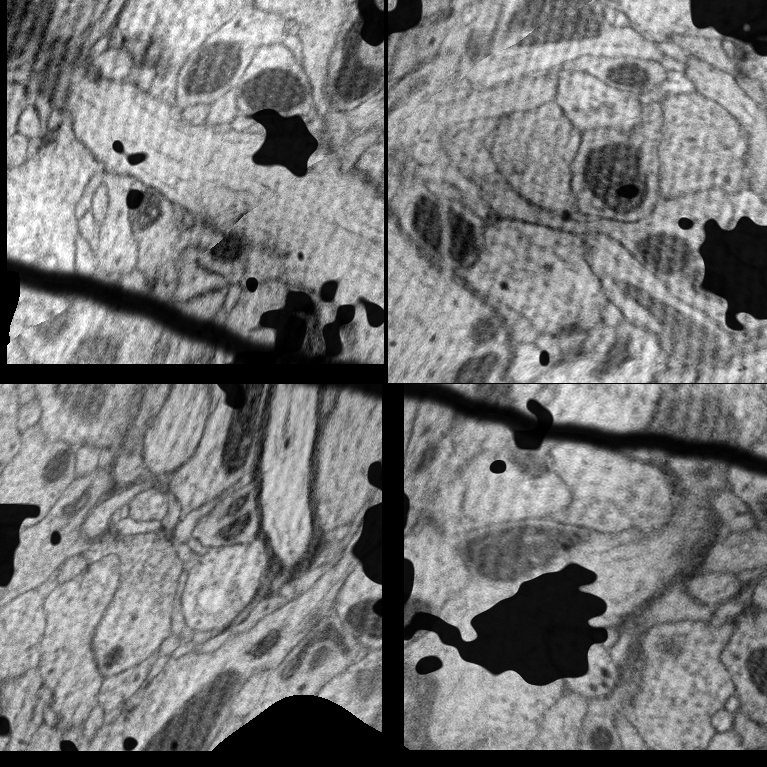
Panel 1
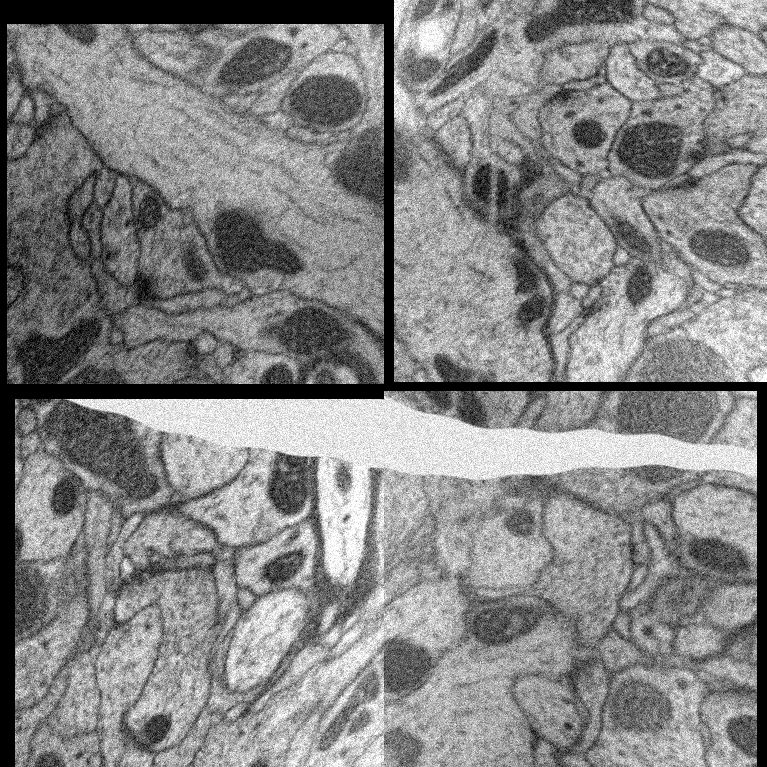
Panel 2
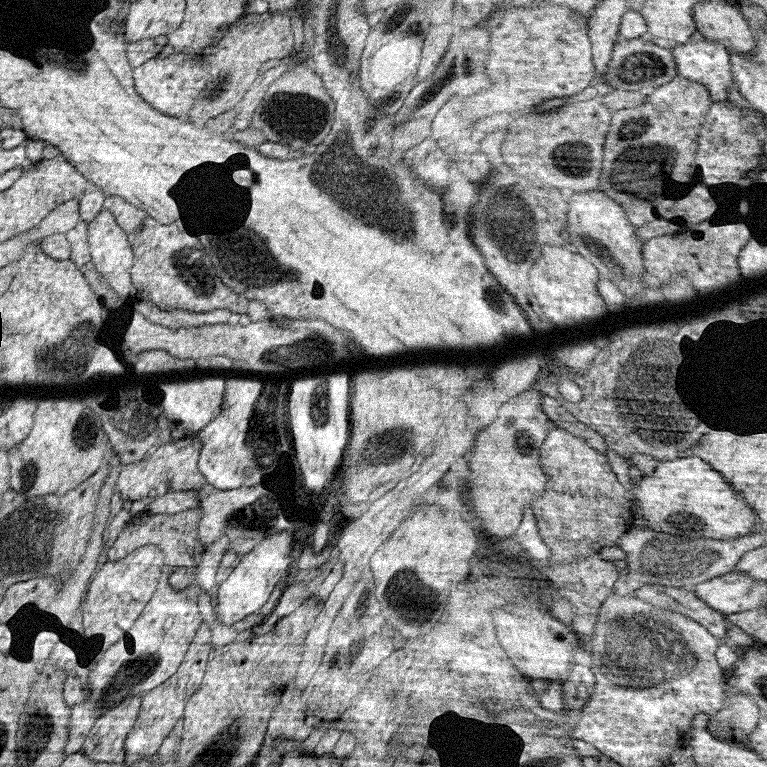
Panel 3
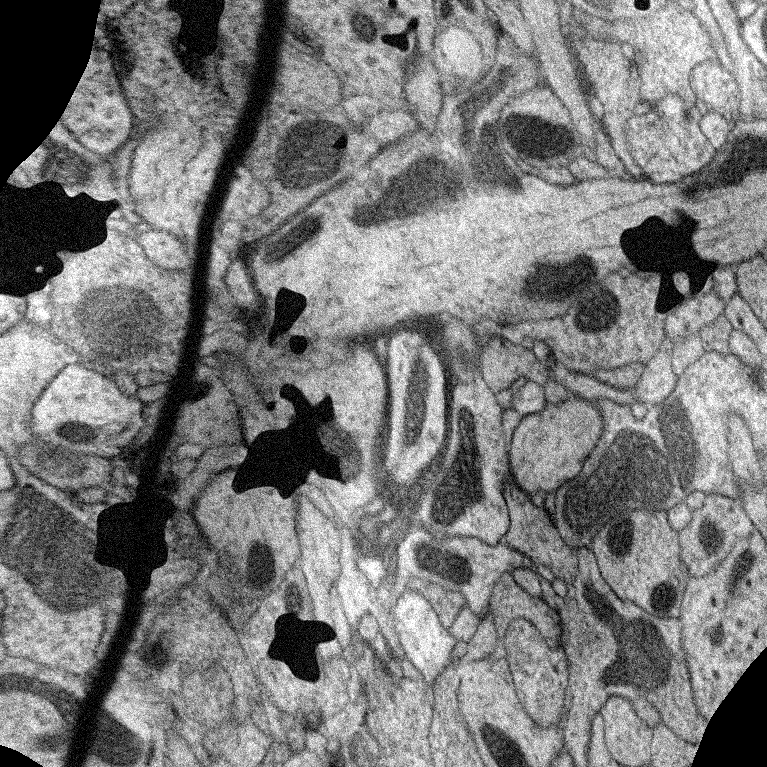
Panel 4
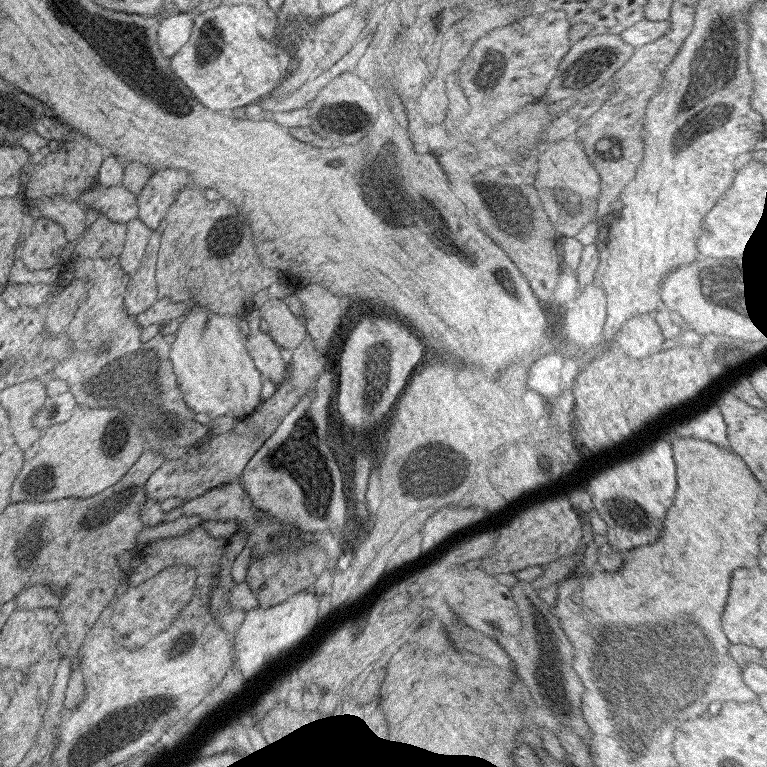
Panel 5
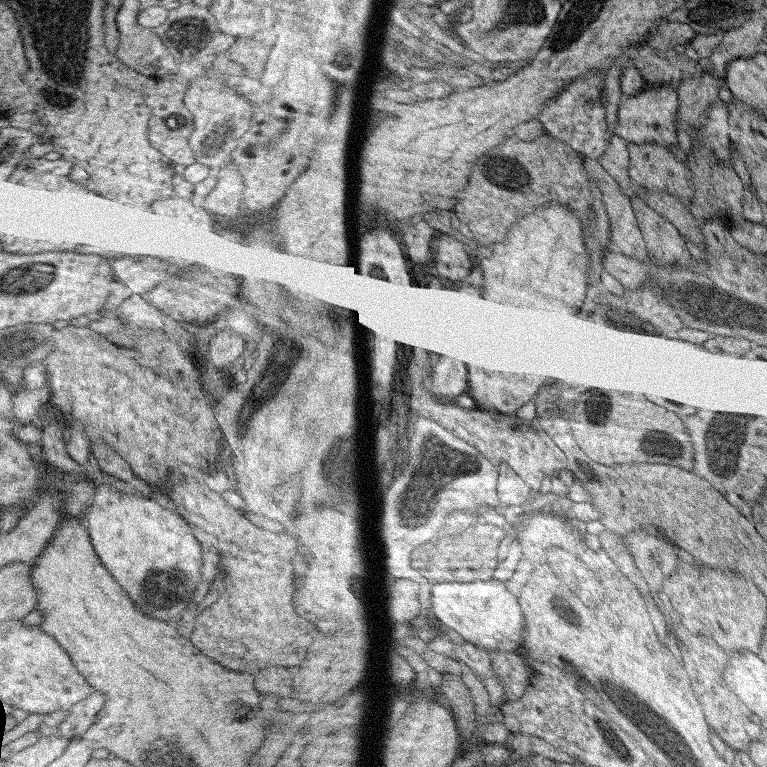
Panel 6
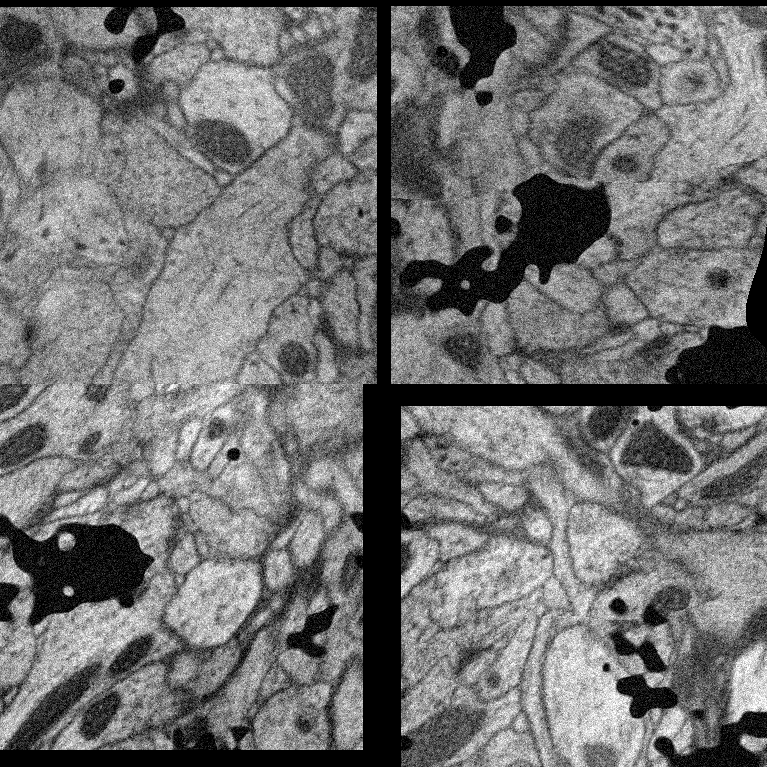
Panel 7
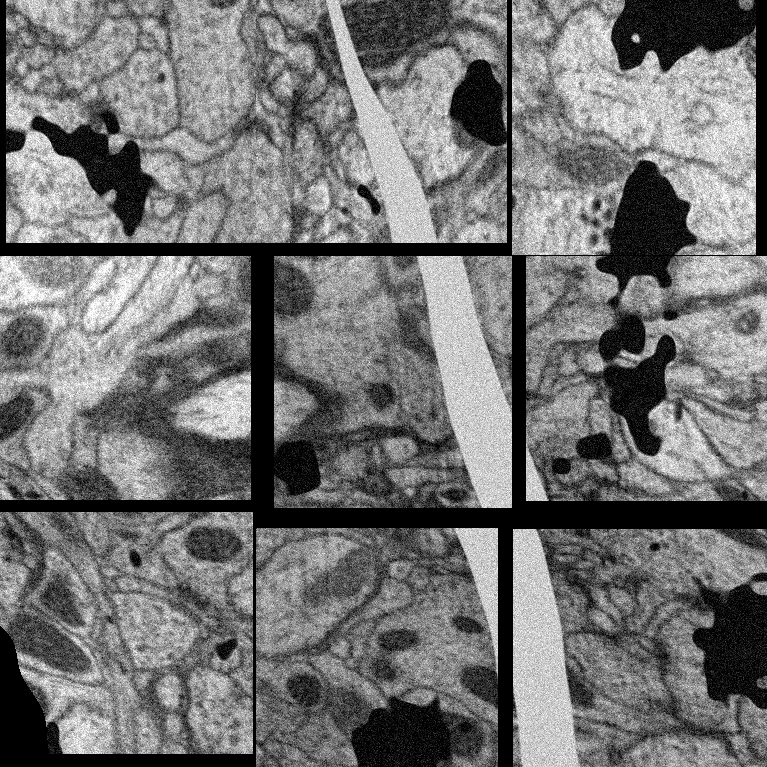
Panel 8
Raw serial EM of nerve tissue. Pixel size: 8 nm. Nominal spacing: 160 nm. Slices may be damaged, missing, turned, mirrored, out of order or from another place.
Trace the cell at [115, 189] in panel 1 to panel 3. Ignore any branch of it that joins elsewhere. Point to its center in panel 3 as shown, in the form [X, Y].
[107, 248]

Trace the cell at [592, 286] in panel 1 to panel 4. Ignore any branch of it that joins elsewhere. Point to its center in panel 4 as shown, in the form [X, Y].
[238, 195]

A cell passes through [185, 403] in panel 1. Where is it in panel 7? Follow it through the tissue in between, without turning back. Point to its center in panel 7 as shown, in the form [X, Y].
[590, 704]

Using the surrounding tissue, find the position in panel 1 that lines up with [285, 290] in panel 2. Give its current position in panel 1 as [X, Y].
[284, 275]

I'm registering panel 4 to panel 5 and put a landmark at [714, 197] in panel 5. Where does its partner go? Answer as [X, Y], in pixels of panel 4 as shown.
[134, 103]

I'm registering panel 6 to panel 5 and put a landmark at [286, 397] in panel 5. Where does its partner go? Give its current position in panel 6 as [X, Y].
[452, 408]

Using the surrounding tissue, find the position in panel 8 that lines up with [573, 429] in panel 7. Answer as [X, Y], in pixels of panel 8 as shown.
[75, 682]

